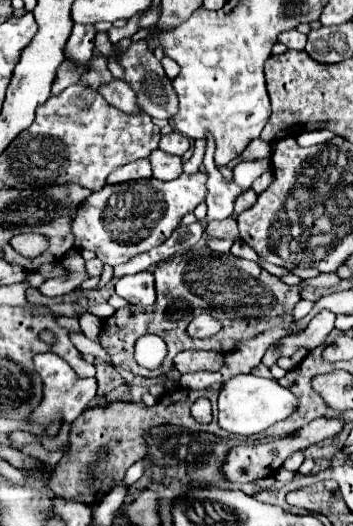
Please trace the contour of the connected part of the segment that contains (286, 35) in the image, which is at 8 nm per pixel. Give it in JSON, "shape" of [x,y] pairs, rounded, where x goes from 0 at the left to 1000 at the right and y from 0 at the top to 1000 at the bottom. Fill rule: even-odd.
{"shape":[[[813,57],[813,61],[796,61],[790,65],[790,80],[807,84],[813,91],[830,91],[830,95],[858,95],[864,91],[864,80],[870,80],[870,68],[841,61],[841,57]]]}

